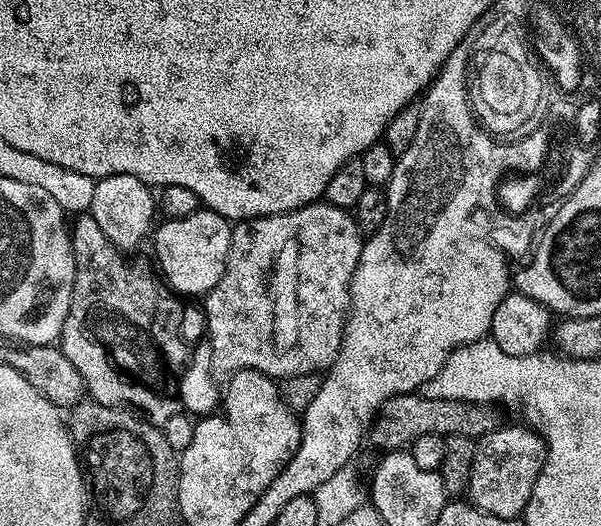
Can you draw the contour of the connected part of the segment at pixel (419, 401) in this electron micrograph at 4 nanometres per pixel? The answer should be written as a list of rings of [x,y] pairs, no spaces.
[[[420,393],[396,395],[386,399],[377,410],[377,416],[369,424],[367,432],[368,446],[378,447],[378,452],[388,453],[408,448],[419,437],[439,435],[462,435],[471,440],[478,440],[482,435],[493,431],[499,425],[499,419],[492,406],[487,403],[468,403],[450,399],[432,399]]]

